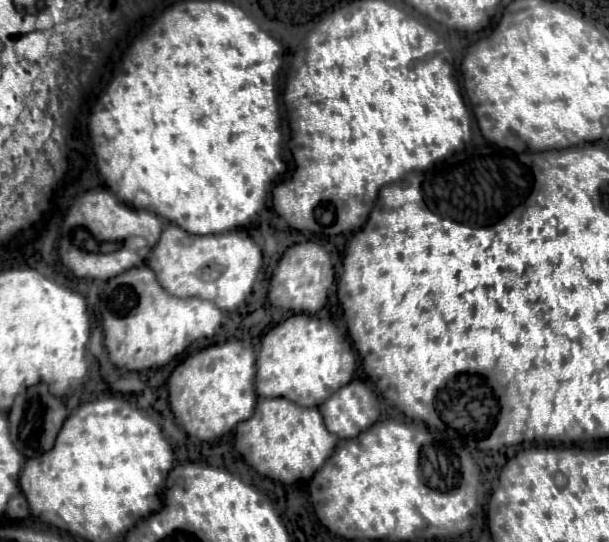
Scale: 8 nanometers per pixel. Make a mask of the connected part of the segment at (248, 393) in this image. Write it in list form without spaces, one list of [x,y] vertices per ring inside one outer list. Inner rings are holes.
[[[241,341],[209,345],[199,353],[187,355],[167,381],[169,405],[177,423],[201,441],[213,441],[235,429],[237,423],[251,417],[255,409],[255,353]]]

